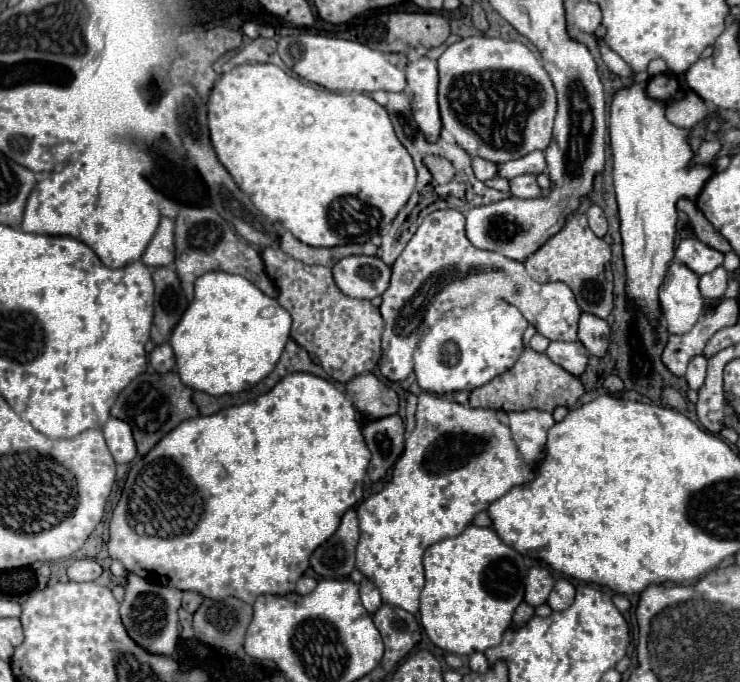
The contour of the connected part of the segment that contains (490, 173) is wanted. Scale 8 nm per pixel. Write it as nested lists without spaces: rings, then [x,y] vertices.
[[[474,158],[472,160],[472,168],[474,168],[474,174],[478,180],[486,182],[486,180],[492,180],[498,176],[498,164],[494,162],[488,162],[484,158]]]

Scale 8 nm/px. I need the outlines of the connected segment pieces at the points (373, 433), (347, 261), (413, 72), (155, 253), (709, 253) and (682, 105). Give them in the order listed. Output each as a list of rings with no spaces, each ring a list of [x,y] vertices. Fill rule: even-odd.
[[[394,414],[392,418],[380,418],[380,422],[362,424],[362,434],[368,450],[372,452],[368,476],[378,482],[404,452],[404,422]]]
[[[346,256],[334,264],[332,274],[346,296],[372,300],[388,288],[390,266],[376,256]]]
[[[422,56],[416,62],[408,62],[404,72],[408,80],[408,94],[412,100],[414,120],[418,122],[426,138],[430,142],[436,142],[442,130],[440,110],[436,102],[436,86],[438,86],[436,62]]]
[[[162,218],[158,232],[142,254],[142,262],[146,266],[170,266],[174,262],[174,220]]]
[[[684,238],[674,252],[674,258],[688,266],[692,272],[696,272],[698,276],[712,272],[716,266],[722,264],[724,256],[712,248],[708,248],[706,244],[702,244],[698,238]]]
[[[686,92],[684,102],[672,102],[672,106],[666,108],[668,122],[680,128],[692,128],[706,116],[708,116],[708,106],[694,92]]]

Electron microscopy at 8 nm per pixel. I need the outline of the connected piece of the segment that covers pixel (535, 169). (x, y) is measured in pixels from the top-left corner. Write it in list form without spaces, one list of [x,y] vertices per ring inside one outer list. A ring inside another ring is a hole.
[[[534,150],[518,160],[510,160],[510,162],[504,162],[500,166],[500,176],[502,178],[514,178],[514,176],[520,176],[520,174],[542,174],[546,170],[546,161],[544,152],[542,150]]]

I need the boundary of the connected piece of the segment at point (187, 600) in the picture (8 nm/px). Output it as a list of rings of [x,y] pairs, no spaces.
[[[184,592],[184,600],[182,600],[182,608],[188,610],[190,614],[194,614],[198,610],[198,606],[202,604],[204,596],[196,594],[196,592]]]

